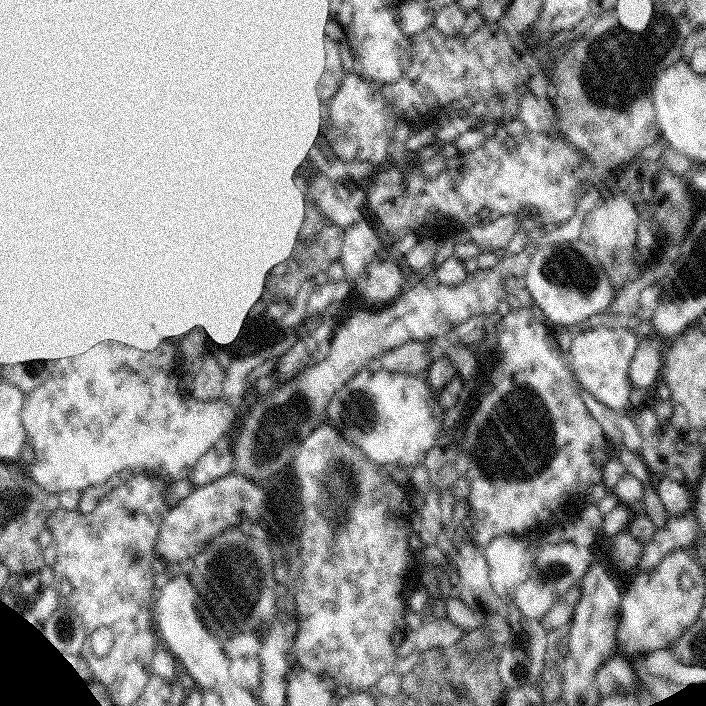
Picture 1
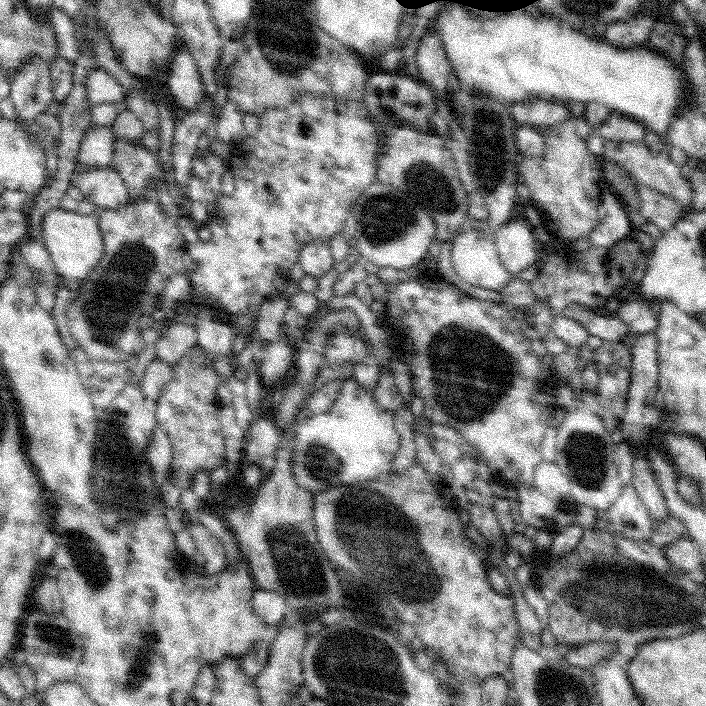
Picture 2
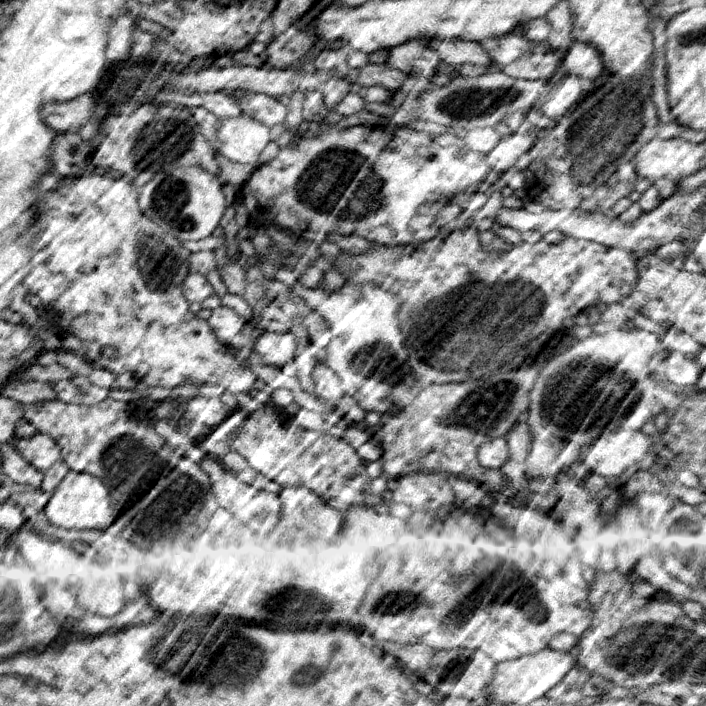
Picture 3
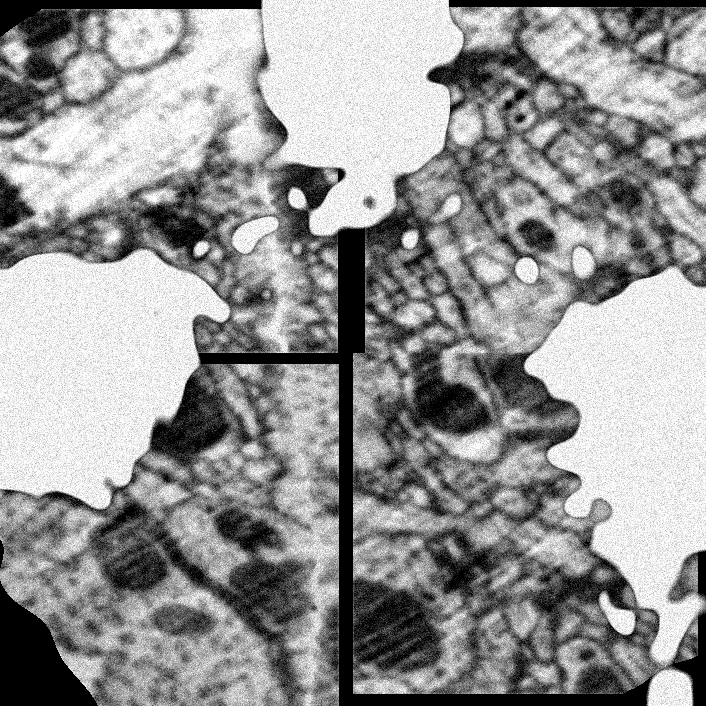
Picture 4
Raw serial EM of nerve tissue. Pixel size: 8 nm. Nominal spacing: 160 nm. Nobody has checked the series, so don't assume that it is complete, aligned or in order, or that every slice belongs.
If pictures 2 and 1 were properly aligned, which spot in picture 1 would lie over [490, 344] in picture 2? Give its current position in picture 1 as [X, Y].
[552, 429]

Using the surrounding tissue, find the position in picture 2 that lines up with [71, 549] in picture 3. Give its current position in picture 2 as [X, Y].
[31, 246]

